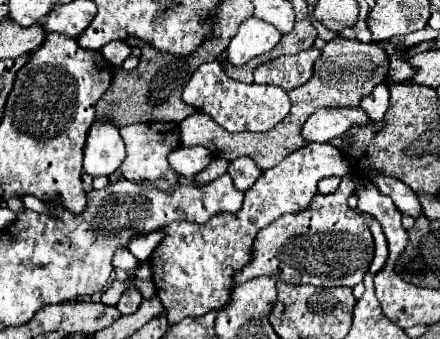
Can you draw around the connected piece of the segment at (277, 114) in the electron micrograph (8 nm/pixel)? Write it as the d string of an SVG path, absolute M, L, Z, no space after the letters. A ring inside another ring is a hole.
M206 62L198 66L182 92L182 98L196 110L212 116L214 122L228 128L228 132L267 132L290 112L290 98L284 90L280 90L280 86L238 82L226 76L220 62Z

